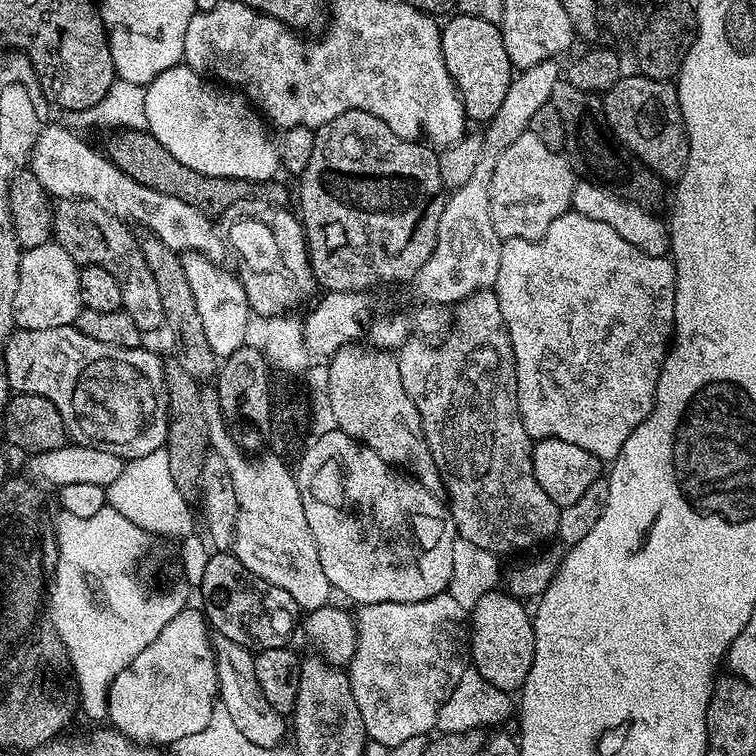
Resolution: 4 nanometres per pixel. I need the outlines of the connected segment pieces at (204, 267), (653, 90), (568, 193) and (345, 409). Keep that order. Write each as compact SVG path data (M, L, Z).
M203 252L183 253L186 279L190 282L190 291L194 294L194 303L198 306L198 315L202 317L202 327L206 329L206 338L210 341L210 350L217 358L234 354L249 339L248 316L250 309L246 290L239 279L212 261L211 255Z
M624 74L608 92L603 93L602 103L611 122L616 125L616 131L636 149L644 166L665 182L679 181L688 161L688 131L675 83L639 74Z
M524 132L518 142L514 142L498 157L494 166L494 178L490 182L490 218L501 241L538 240L544 236L546 230L550 230L550 222L571 209L577 179L573 168L557 149L538 142L532 132Z
M347 346L337 350L336 355L344 359L344 388L332 388L332 394L326 398L337 418L339 431L374 450L378 458L393 468L403 470L426 491L439 493L442 477L430 454L418 410L402 386L396 356L388 350L356 347Z

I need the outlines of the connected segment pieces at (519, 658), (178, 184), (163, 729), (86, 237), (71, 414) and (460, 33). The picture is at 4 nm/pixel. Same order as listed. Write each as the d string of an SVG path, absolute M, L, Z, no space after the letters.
M502 590L487 592L471 609L469 651L475 668L492 686L507 692L519 691L533 665L534 632L531 615L517 597Z
M120 130L115 133L112 145L106 148L107 155L130 178L134 178L142 186L150 190L158 190L162 194L170 194L170 198L178 198L186 202L186 206L194 206L202 215L217 218L227 208L232 208L236 200L244 200L247 196L257 196L264 206L284 206L289 202L288 192L277 182L253 182L251 180L235 180L234 178L216 178L210 174L198 174L198 170L190 170L154 138L147 130Z
M188 606L181 607L178 614L174 614L174 618L170 618L170 622L166 622L166 626L162 626L162 630L154 642L150 646L146 646L145 650L142 650L134 661L120 672L116 678L111 682L108 688L107 696L107 719L111 724L111 727L117 731L123 733L125 737L133 740L133 742L141 744L153 744L156 746L163 746L162 744L168 744L168 746L175 746L180 739L189 738L190 735L198 734L200 730L205 729L207 722L210 721L212 707L218 700L218 689L216 686L216 653L214 651L214 640L210 635L210 627L207 620L205 620L203 611L196 608L188 608Z
M60 200L52 214L54 243L62 246L62 250L74 258L77 266L89 264L110 270L110 274L114 274L114 279L118 281L118 287L122 289L123 312L138 322L141 333L148 334L155 328L165 327L162 298L158 295L154 274L150 274L150 266L146 266L140 240L132 237L131 230L125 221L102 210L102 206L94 206L94 202L89 200Z
M71 324L54 326L54 330L26 330L21 328L13 331L6 346L6 378L8 387L13 393L29 392L35 396L46 398L58 406L58 414L62 414L62 422L68 431L68 440L73 444L90 446L94 450L106 450L110 454L118 454L126 462L137 460L146 454L154 454L154 450L165 447L168 443L168 395L164 381L164 360L154 353L147 352L147 347L123 348L122 346L106 346L106 342L94 342L94 338L86 338Z
M461 14L453 15L452 18L448 25L443 25L440 33L446 66L464 100L464 111L469 121L487 122L494 114L498 114L498 106L502 106L502 98L506 98L506 90L514 75L506 46L502 42L499 23Z

